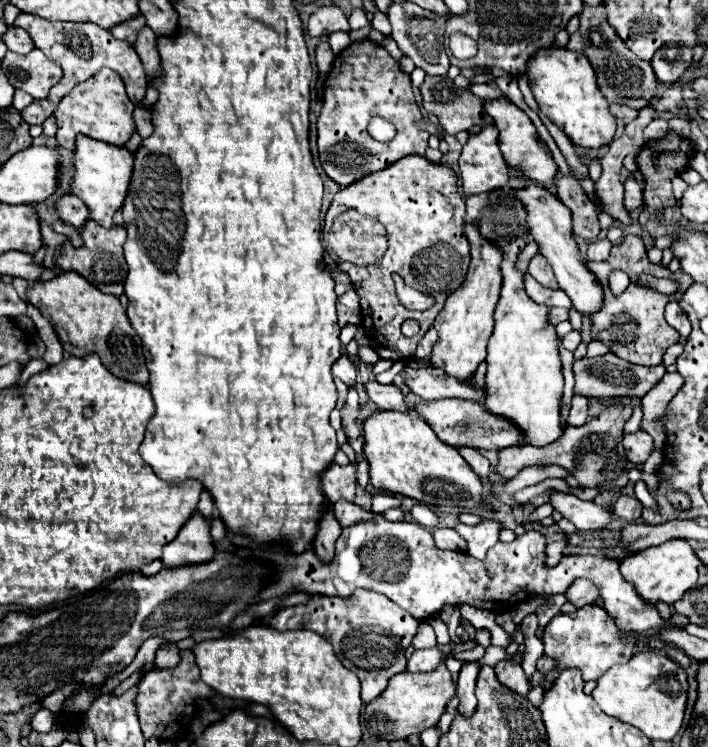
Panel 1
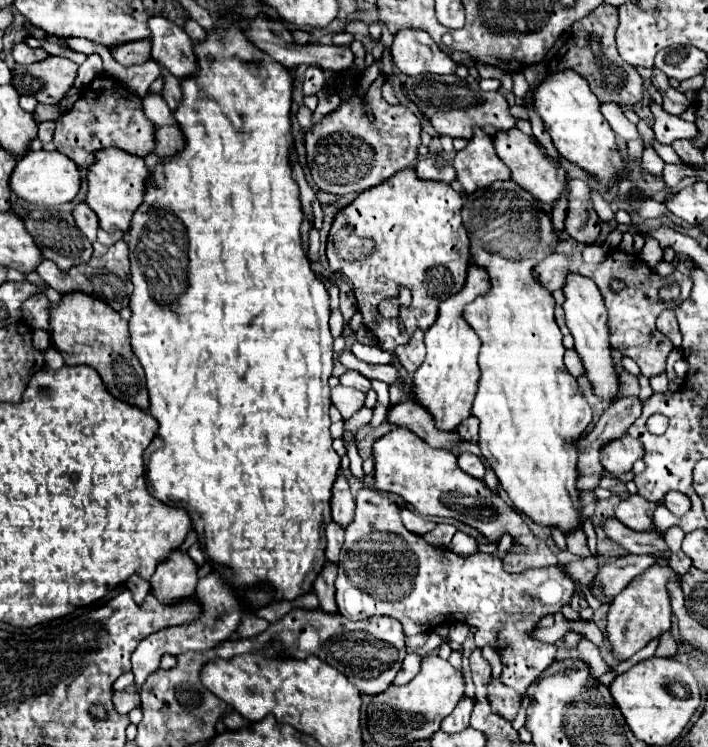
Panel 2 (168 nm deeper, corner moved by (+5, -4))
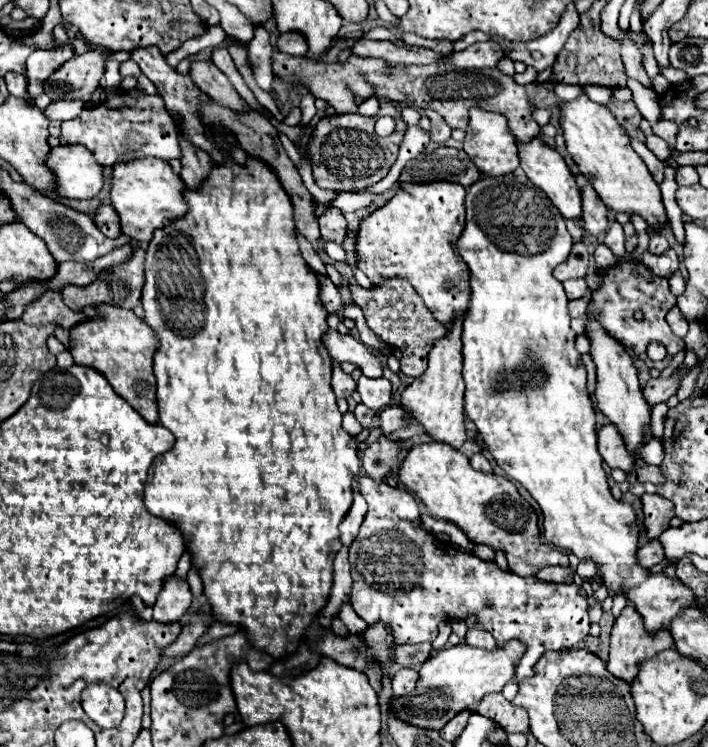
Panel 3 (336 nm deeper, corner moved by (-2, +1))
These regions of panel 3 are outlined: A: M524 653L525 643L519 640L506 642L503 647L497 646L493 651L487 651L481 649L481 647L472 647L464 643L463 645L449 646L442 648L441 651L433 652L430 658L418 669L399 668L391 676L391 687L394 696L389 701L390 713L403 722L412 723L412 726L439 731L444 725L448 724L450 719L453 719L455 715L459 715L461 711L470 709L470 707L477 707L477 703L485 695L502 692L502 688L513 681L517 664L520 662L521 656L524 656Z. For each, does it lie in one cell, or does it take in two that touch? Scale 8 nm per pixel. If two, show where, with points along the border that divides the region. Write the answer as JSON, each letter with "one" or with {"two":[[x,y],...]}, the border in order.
{"A":{"two":[[418,669],[415,687],[406,695],[393,698]]}}

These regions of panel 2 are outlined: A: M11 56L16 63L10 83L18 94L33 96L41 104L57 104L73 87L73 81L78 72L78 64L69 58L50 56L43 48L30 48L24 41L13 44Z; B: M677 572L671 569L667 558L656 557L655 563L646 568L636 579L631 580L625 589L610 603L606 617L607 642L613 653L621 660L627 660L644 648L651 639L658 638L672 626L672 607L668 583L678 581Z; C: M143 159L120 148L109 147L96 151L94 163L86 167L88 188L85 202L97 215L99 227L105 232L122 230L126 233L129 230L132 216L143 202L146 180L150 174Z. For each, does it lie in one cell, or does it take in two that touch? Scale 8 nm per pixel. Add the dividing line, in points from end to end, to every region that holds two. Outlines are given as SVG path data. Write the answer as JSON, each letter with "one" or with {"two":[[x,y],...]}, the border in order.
{"A":{"two":[[48,55],[30,63],[16,63]]},"B":"one","C":"one"}

